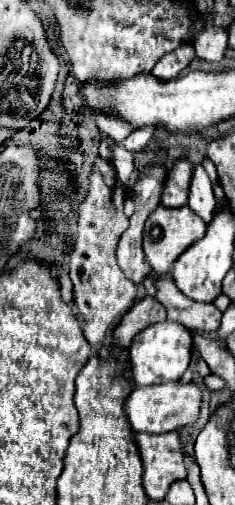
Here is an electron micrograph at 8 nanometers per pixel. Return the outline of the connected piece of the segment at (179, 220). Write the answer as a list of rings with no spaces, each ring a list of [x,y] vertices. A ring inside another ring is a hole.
[[[186,206],[186,208],[156,208],[156,212],[152,212],[152,216],[146,220],[144,226],[144,254],[152,266],[152,270],[156,274],[166,274],[170,272],[172,264],[176,262],[176,258],[190,248],[196,240],[200,240],[206,232],[206,224]]]

